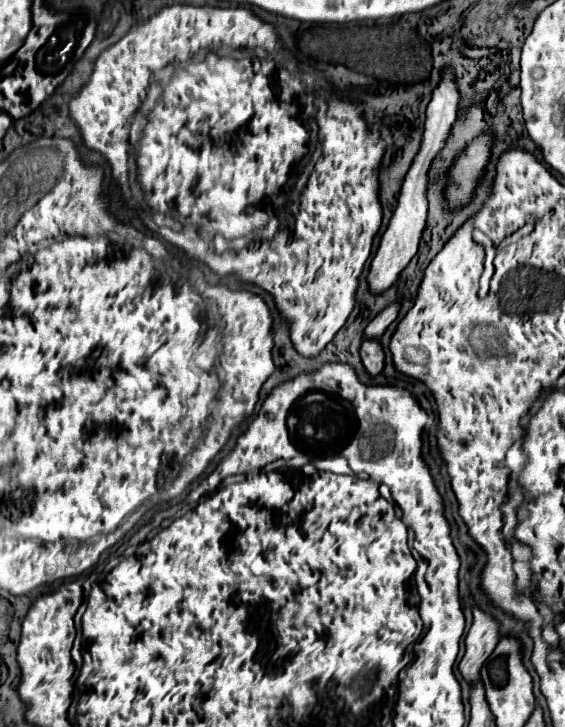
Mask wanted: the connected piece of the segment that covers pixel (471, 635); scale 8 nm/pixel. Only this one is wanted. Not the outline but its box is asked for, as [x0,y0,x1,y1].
[460,603,500,683]

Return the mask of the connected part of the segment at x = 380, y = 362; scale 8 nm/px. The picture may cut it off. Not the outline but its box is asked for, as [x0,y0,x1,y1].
[360,339,384,375]

